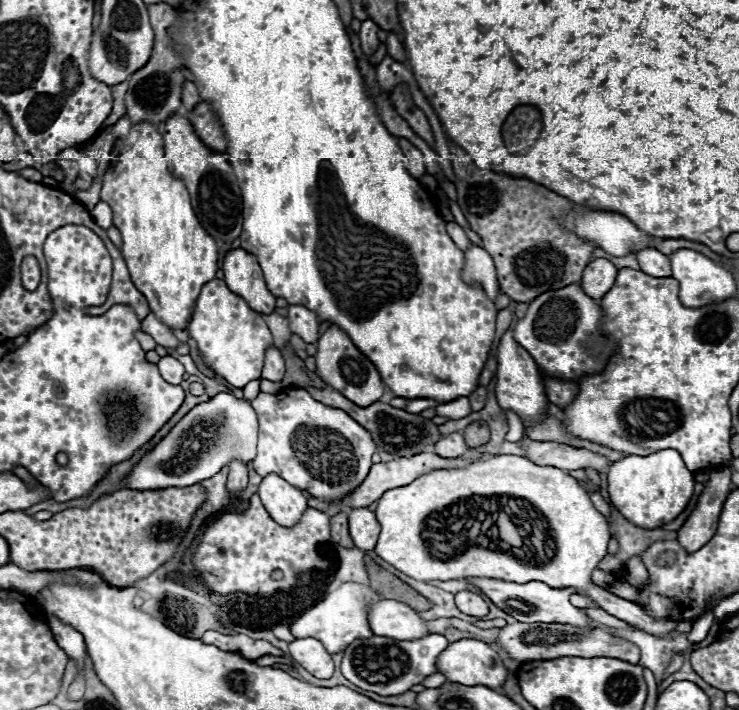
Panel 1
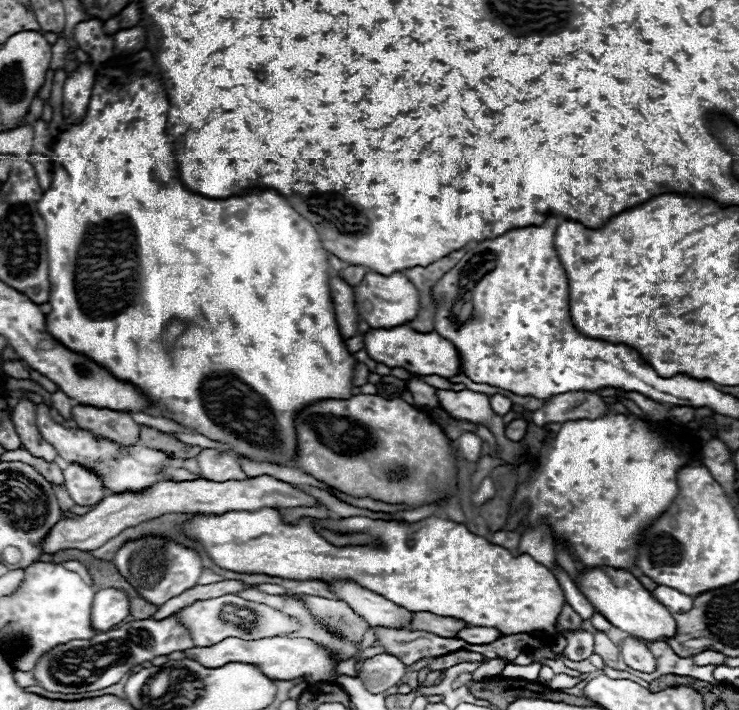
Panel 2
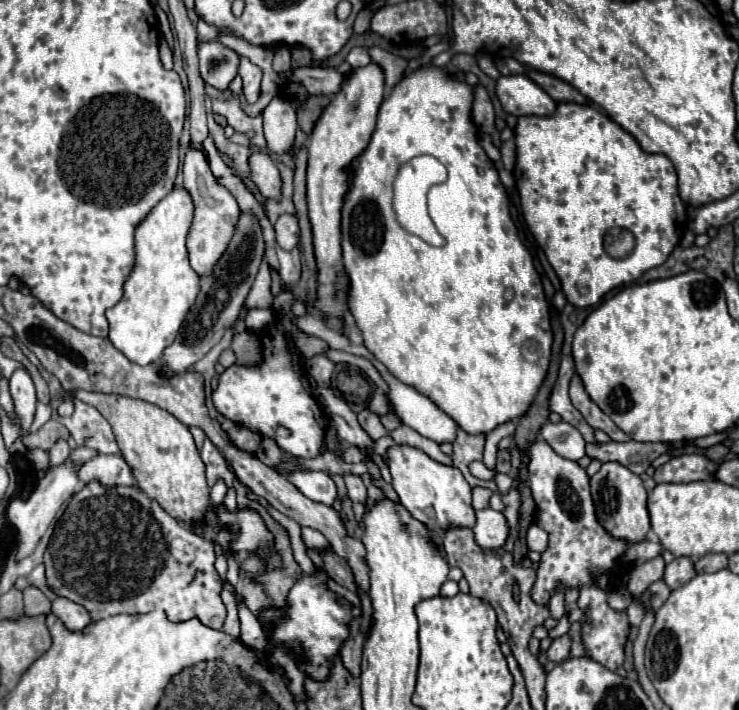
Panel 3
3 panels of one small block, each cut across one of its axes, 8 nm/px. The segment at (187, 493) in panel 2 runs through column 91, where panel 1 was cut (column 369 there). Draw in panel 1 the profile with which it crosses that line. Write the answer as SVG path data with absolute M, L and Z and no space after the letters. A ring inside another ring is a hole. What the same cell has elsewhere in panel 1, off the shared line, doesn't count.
M352 508L348 512L348 522L350 522L350 538L356 548L368 552L374 550L376 538L380 534L380 524L376 522L374 512L368 508Z

